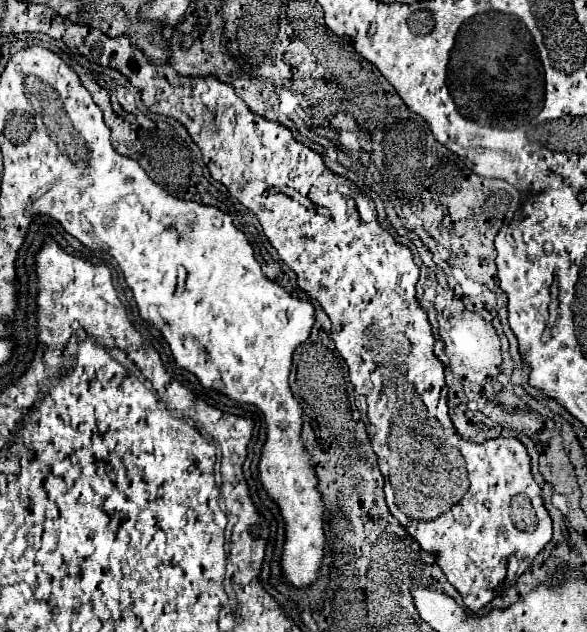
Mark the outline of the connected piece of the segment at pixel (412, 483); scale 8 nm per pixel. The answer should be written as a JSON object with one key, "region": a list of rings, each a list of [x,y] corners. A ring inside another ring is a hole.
{"region":[[[54,17],[54,37],[60,37],[76,53],[124,73],[132,85],[140,89],[142,101],[152,113],[178,119],[200,147],[210,175],[258,217],[264,235],[278,251],[280,259],[296,273],[298,287],[328,313],[334,325],[332,339],[336,348],[346,363],[352,363],[350,383],[356,389],[356,397],[366,399],[366,423],[374,427],[368,429],[368,435],[374,453],[378,455],[378,467],[386,479],[384,493],[390,513],[424,551],[436,555],[440,569],[462,595],[464,605],[478,613],[496,597],[510,555],[518,559],[520,573],[524,573],[534,557],[548,545],[552,539],[552,519],[544,507],[542,489],[530,473],[530,455],[517,438],[499,436],[483,444],[469,444],[454,433],[456,429],[450,421],[444,397],[444,393],[448,393],[444,365],[434,355],[434,335],[428,313],[416,299],[420,267],[414,263],[412,251],[406,245],[396,243],[378,223],[364,223],[358,215],[356,201],[350,197],[356,191],[356,185],[326,169],[322,155],[296,141],[288,127],[252,113],[232,85],[224,85],[214,75],[184,77],[170,61],[154,63],[140,47],[136,47],[130,35],[110,39],[98,29],[72,25],[68,19]],[[518,495],[524,497],[526,505],[534,507],[534,517],[532,513],[524,513],[524,507],[512,507],[512,501]]]}

